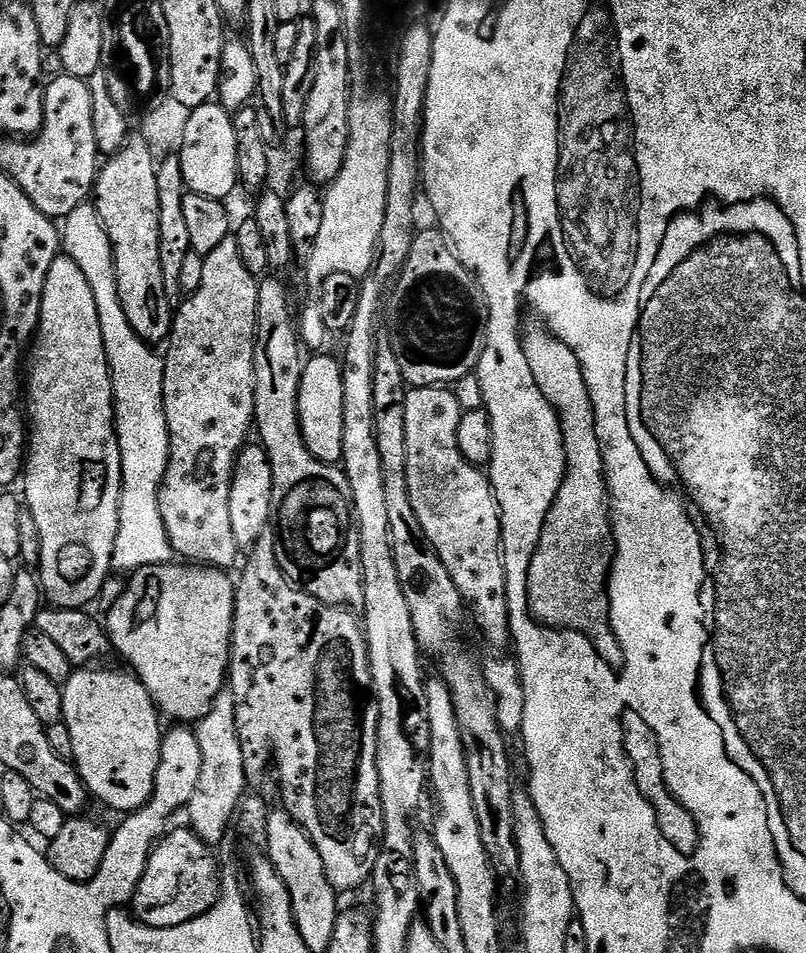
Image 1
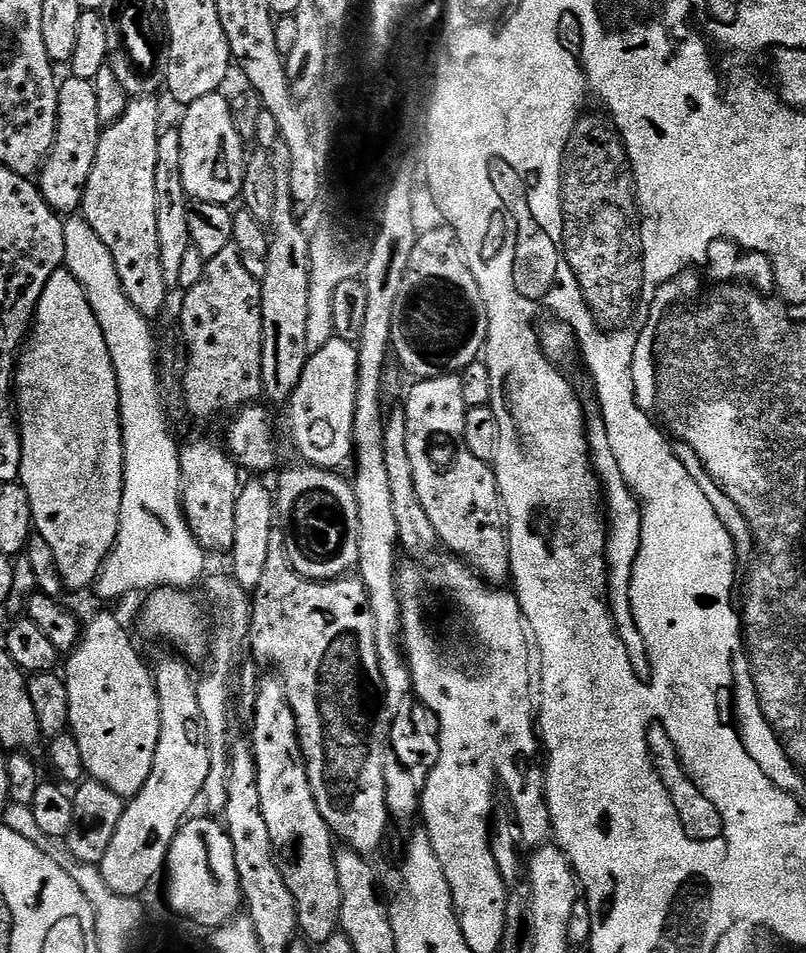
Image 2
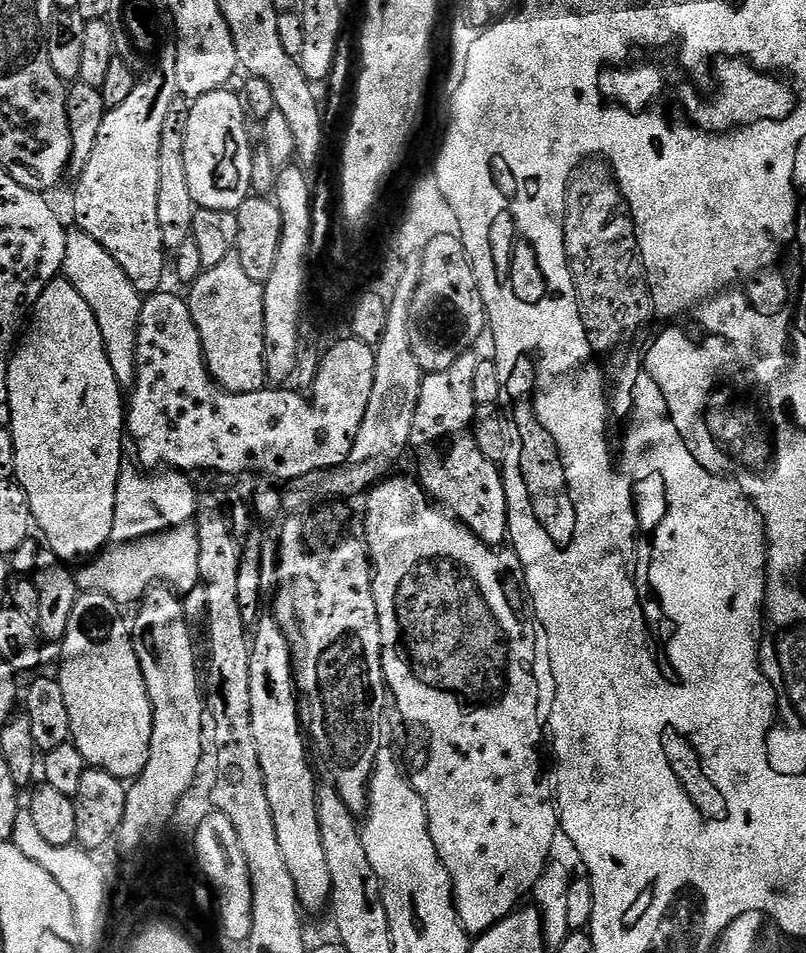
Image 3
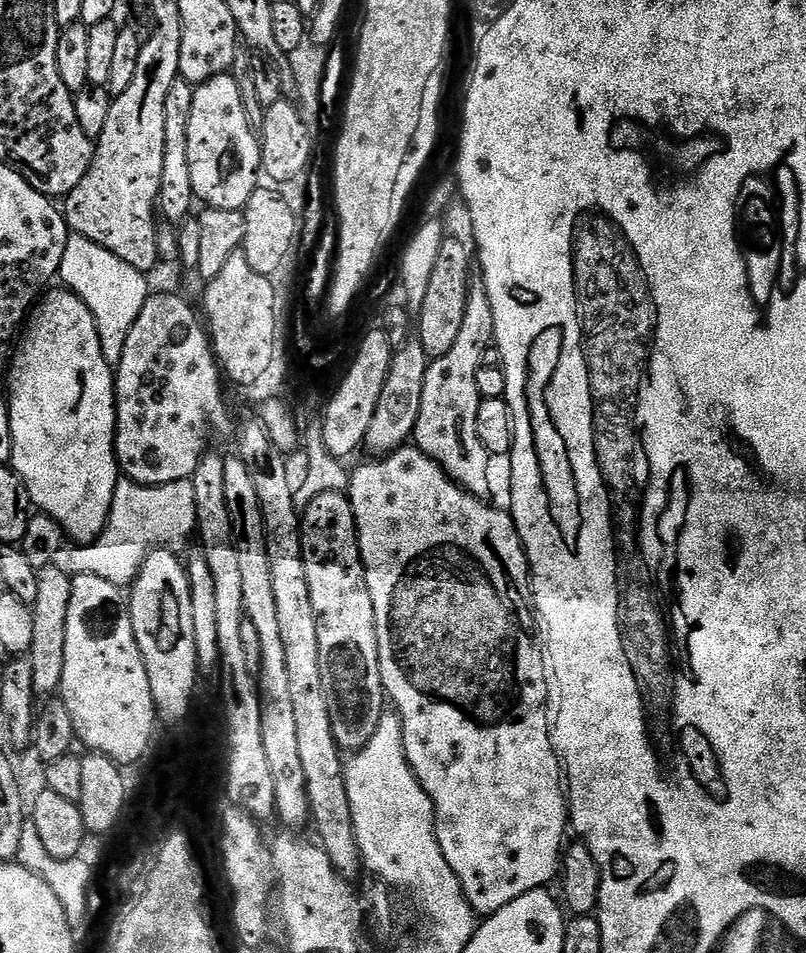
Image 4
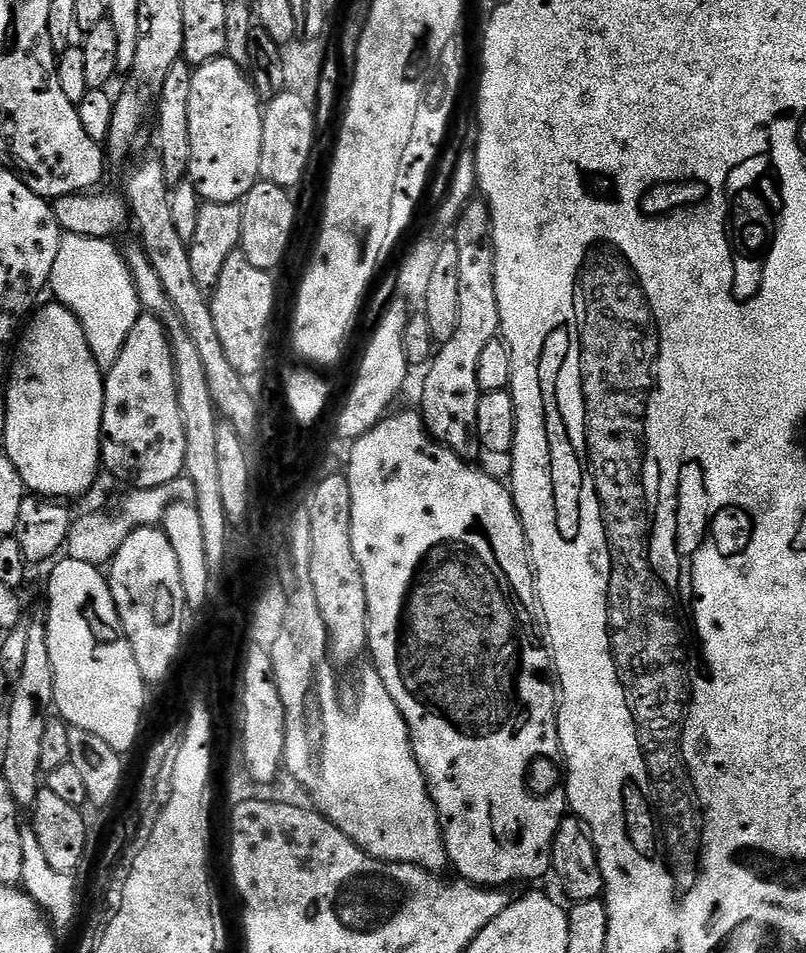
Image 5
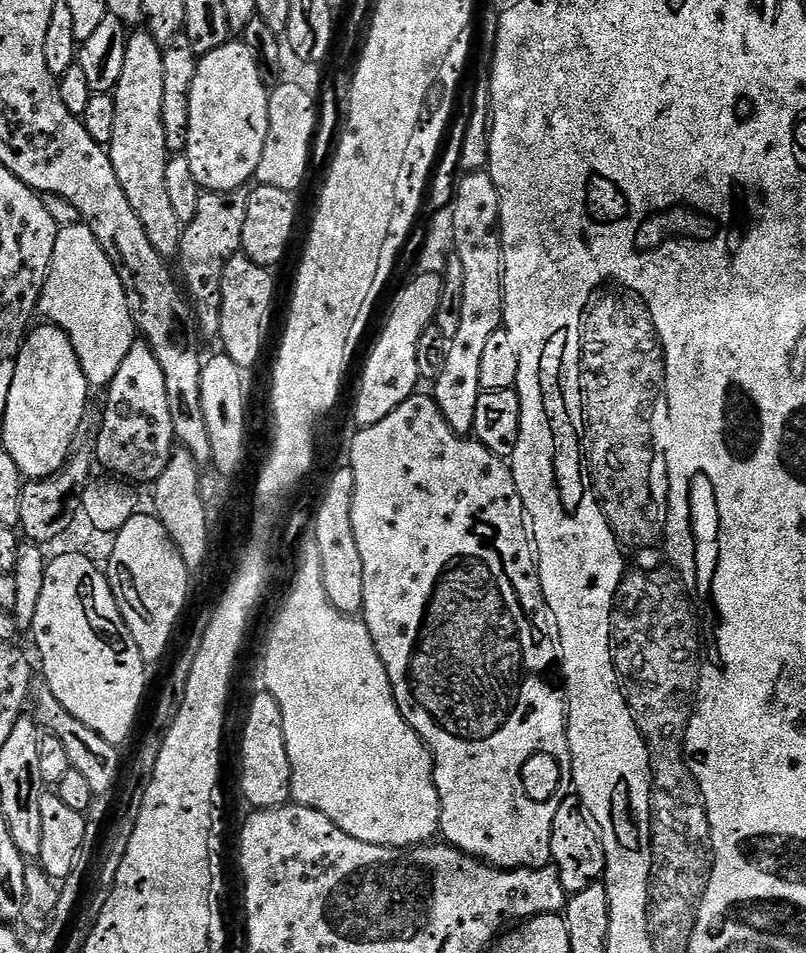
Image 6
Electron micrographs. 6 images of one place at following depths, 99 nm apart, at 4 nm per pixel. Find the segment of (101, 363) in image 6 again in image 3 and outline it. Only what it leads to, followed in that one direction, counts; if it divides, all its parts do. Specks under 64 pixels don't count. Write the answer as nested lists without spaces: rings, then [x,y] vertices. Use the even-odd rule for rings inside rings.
[[[73,227],[66,238],[66,258],[63,275],[86,298],[86,306],[94,310],[98,330],[102,330],[102,342],[106,358],[110,358],[110,370],[121,386],[132,386],[136,383],[136,347],[138,346],[138,318],[142,293],[126,278],[122,266],[110,258],[110,254],[101,244],[94,242],[90,234],[81,228]]]

